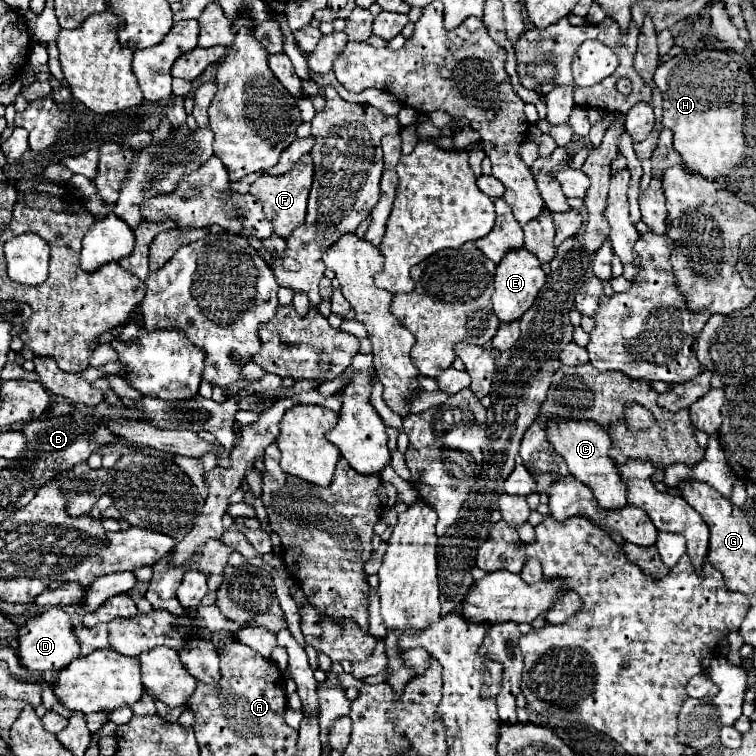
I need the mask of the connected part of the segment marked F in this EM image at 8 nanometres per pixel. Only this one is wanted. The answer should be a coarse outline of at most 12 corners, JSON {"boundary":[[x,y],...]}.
{"boundary":[[313,160],[281,176],[261,174],[249,194],[263,202],[275,234],[305,222]]}

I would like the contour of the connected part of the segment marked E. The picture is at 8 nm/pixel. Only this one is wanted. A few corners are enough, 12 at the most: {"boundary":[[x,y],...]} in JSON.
{"boundary":[[509,250],[495,272],[493,310],[519,320],[543,284],[537,256]]}

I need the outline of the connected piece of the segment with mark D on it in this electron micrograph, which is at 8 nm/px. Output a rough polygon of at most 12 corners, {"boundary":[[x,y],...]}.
{"boundary":[[59,606],[27,618],[19,664],[61,670],[79,656],[71,616]]}

